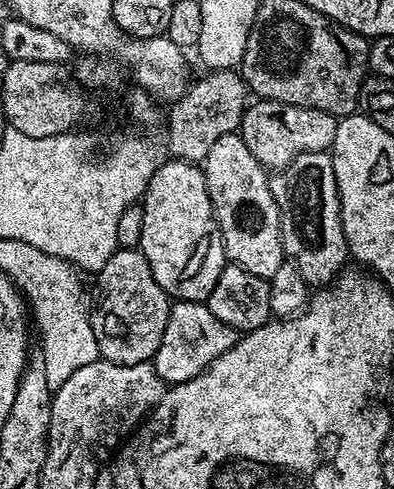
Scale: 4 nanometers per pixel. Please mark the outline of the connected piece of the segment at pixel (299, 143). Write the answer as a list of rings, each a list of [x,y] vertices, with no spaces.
[[[256,100],[246,106],[239,134],[263,167],[278,171],[305,152],[329,151],[334,143],[338,122],[336,116],[325,110]]]

